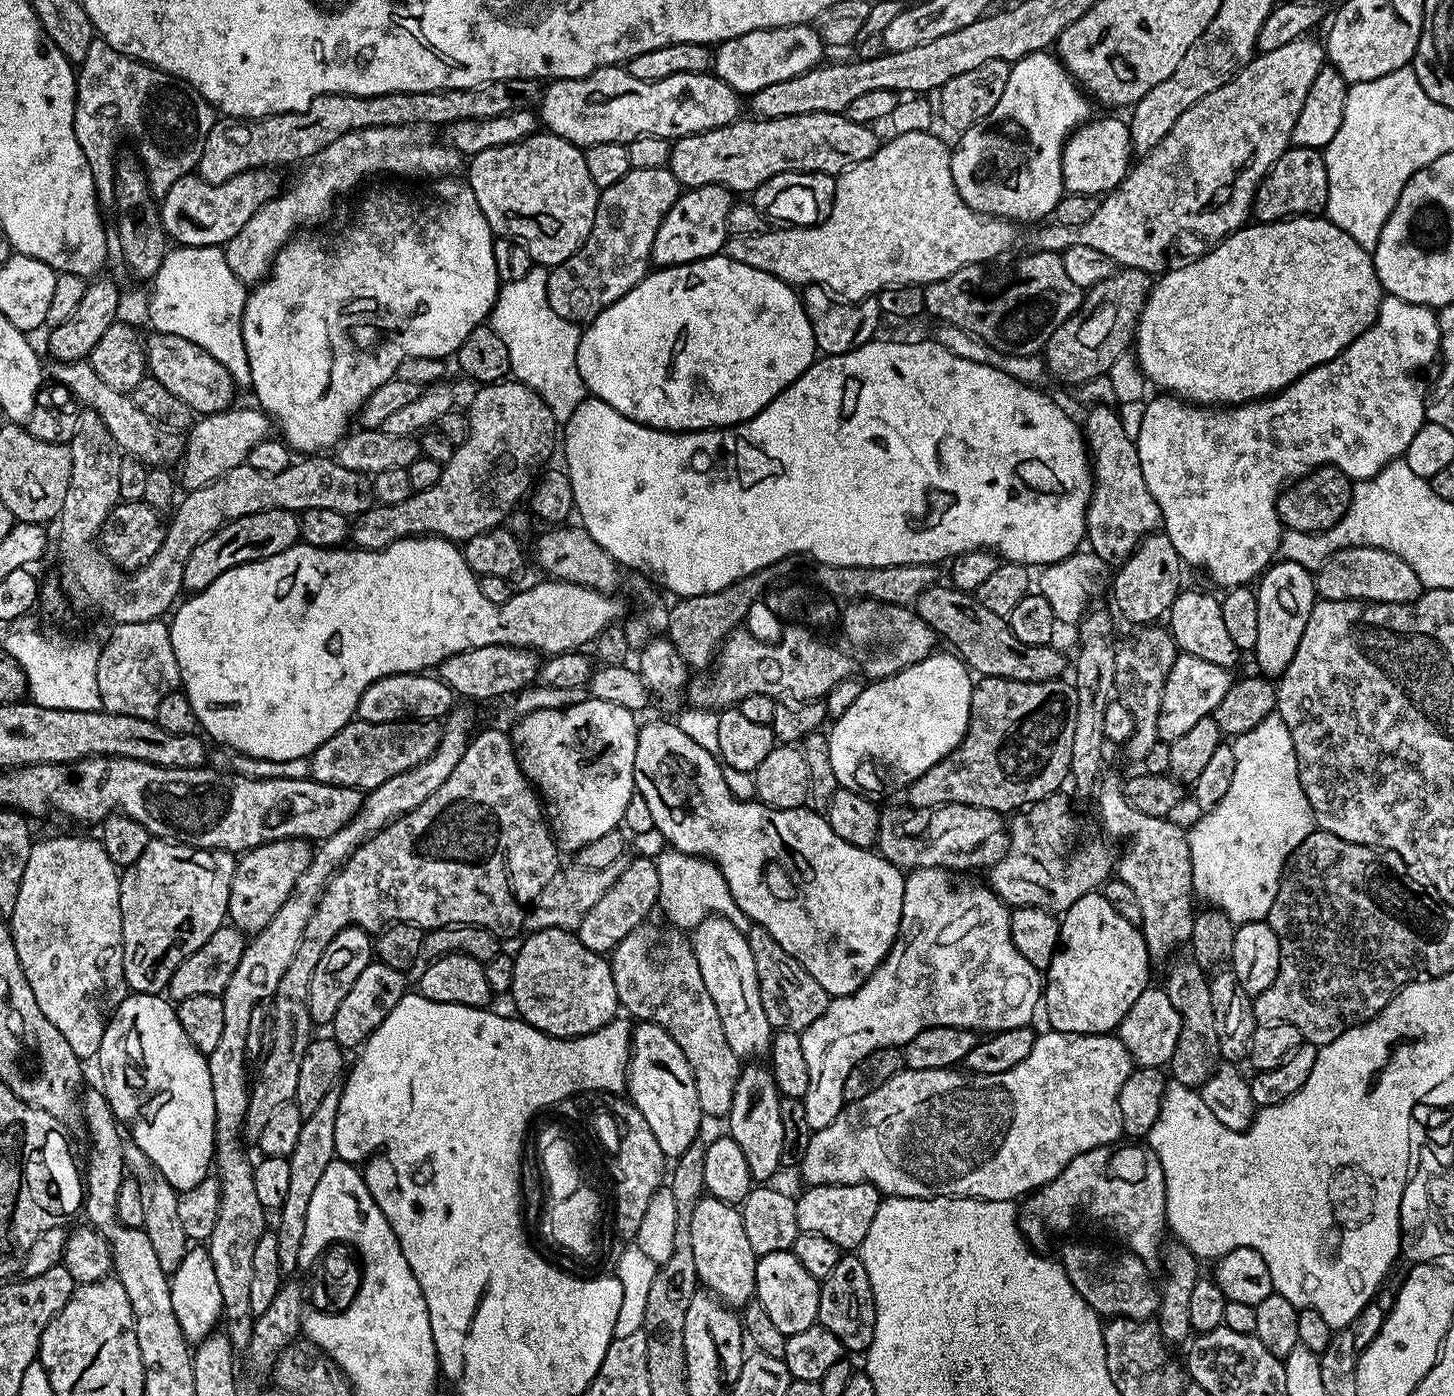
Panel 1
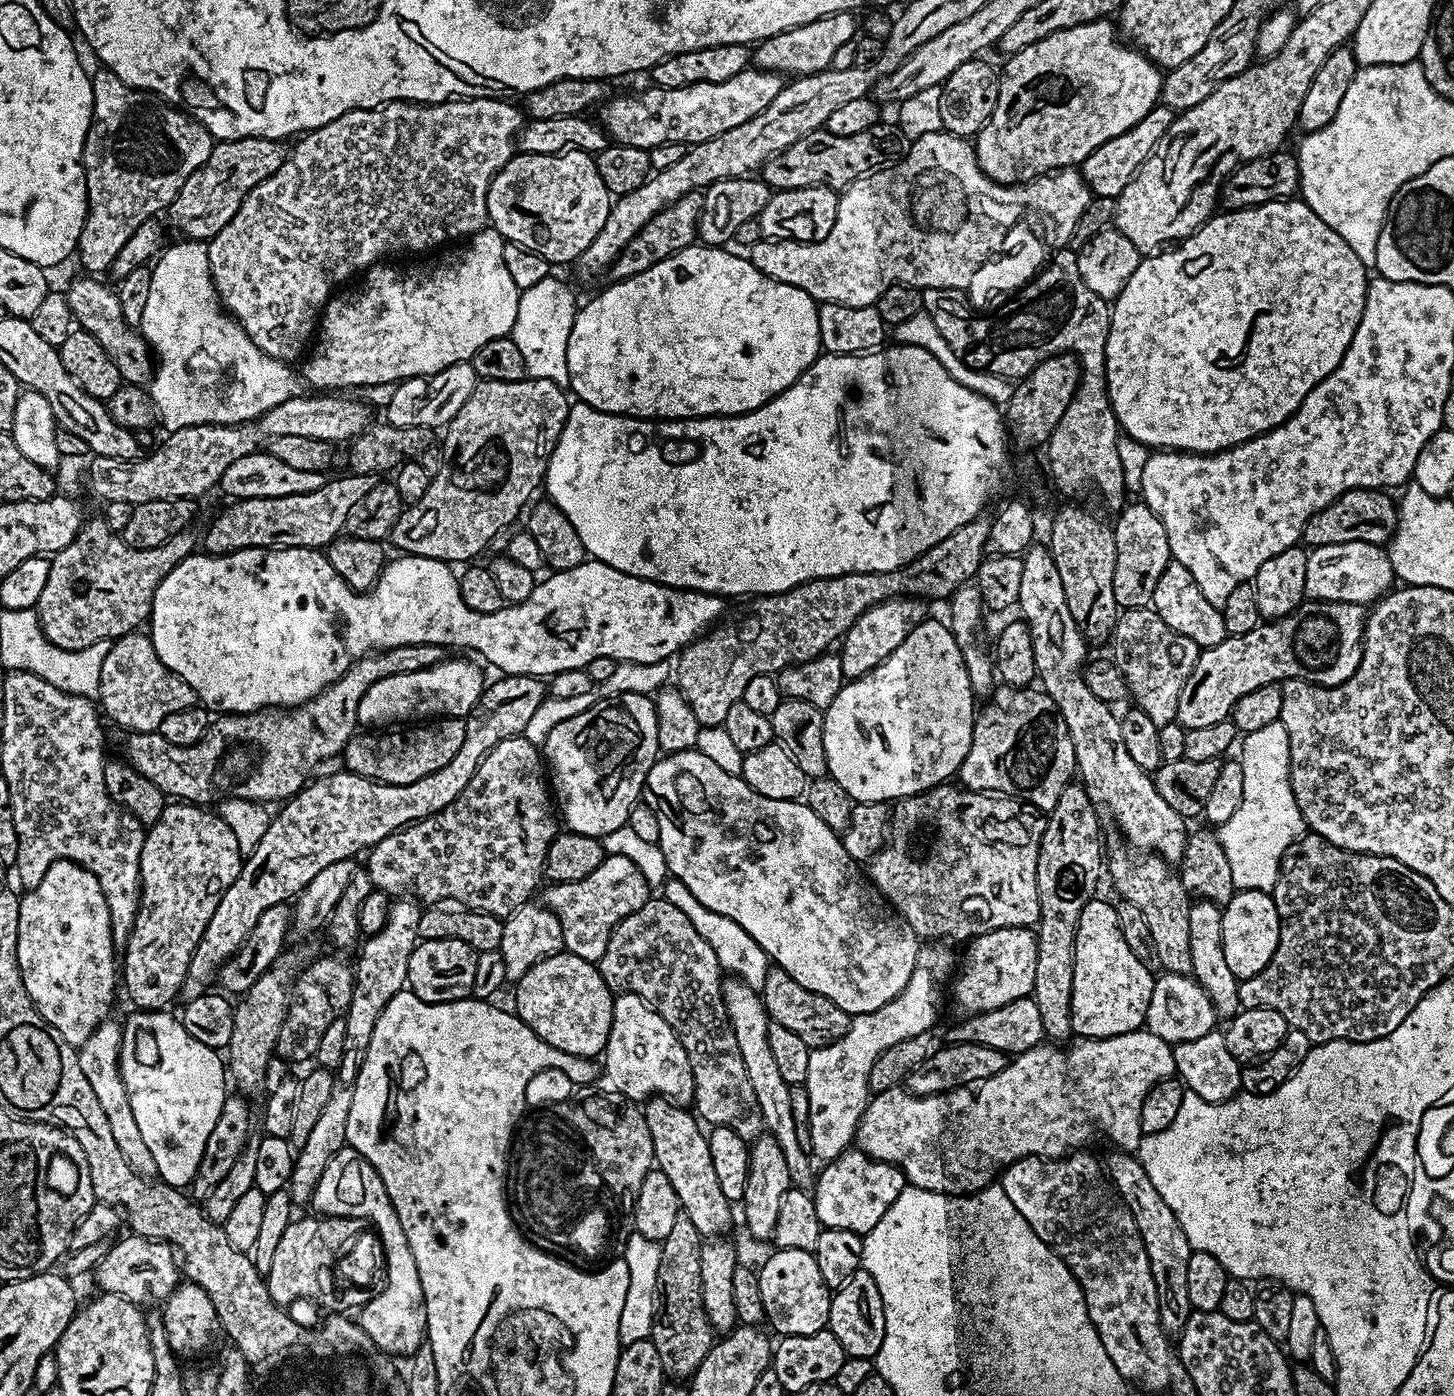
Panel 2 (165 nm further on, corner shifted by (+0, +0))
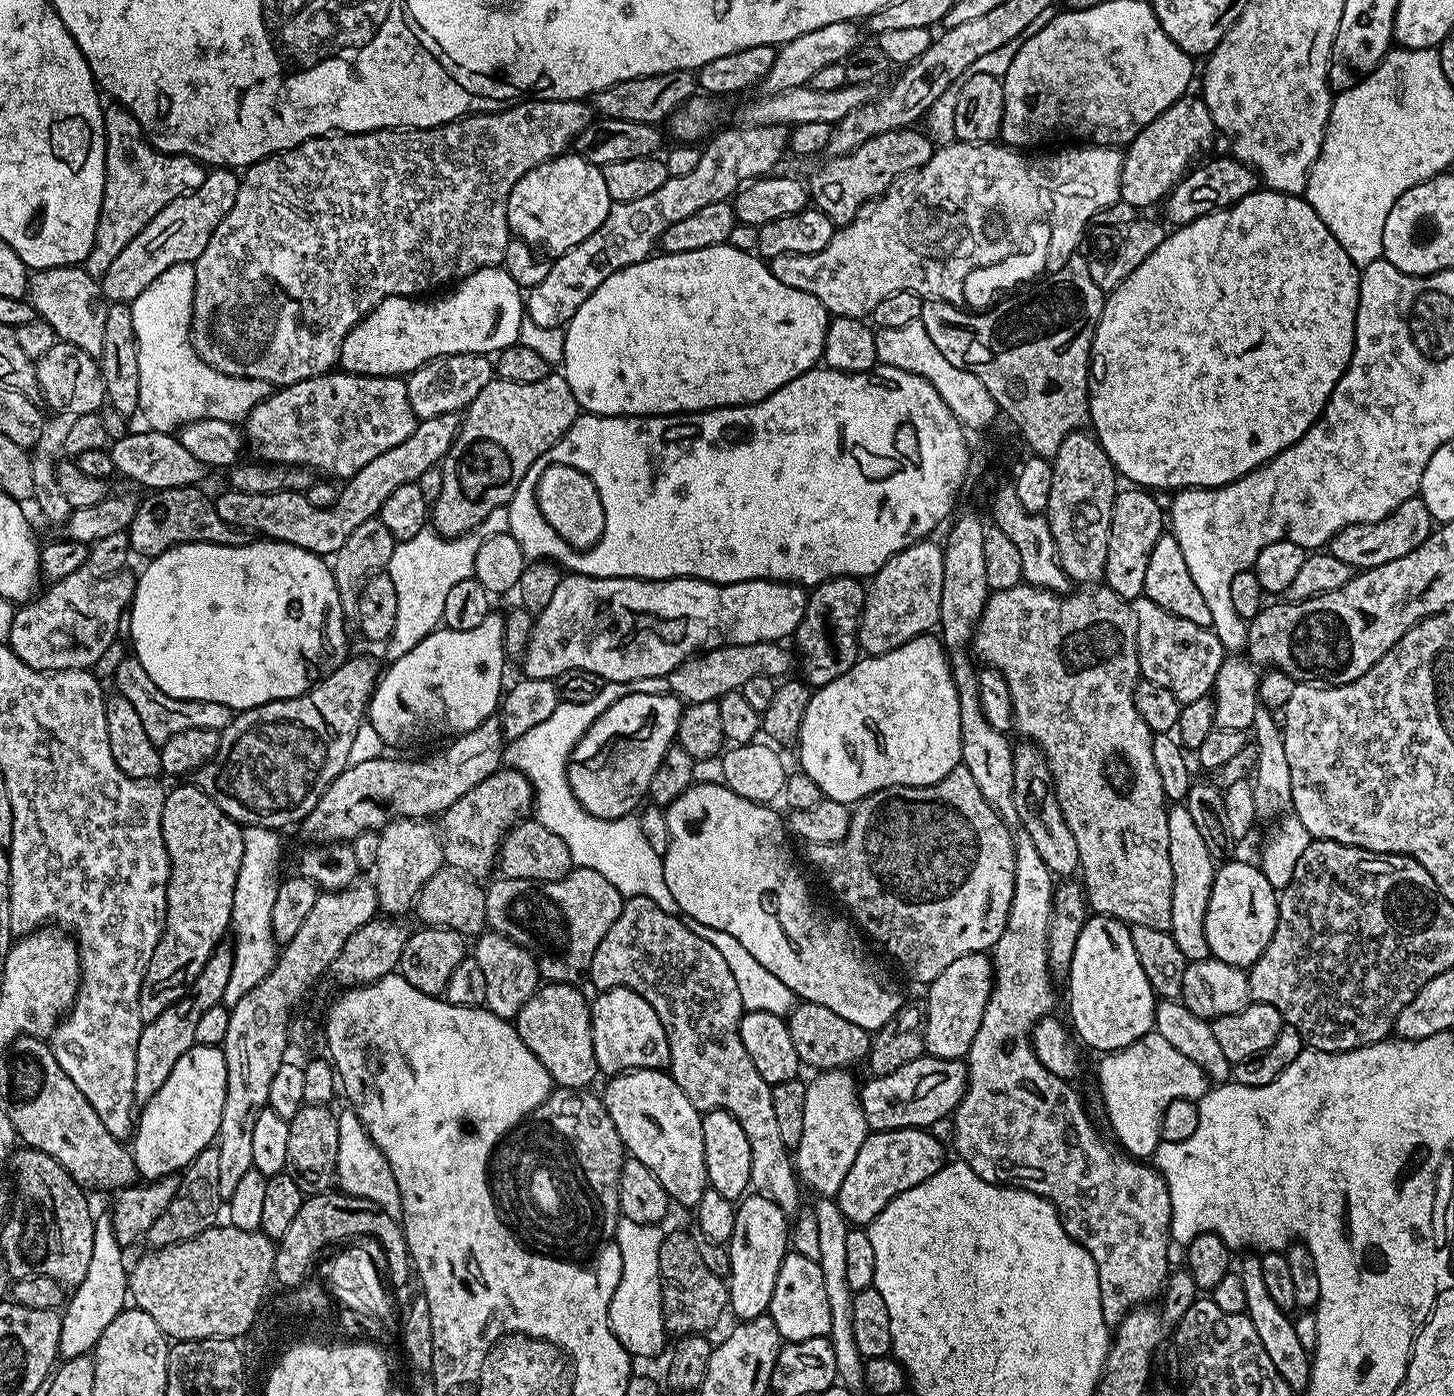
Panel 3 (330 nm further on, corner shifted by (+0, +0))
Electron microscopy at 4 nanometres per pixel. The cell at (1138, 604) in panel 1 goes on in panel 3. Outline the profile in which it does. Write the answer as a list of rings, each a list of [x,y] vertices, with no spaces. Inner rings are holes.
[[[1124,486],[1116,493],[1116,501],[1112,507],[1110,522],[1110,538],[1106,554],[1106,570],[1103,583],[1114,594],[1126,601],[1134,601],[1144,595],[1146,582],[1146,566],[1150,566],[1150,554],[1154,550],[1154,542],[1166,532],[1166,512],[1160,509],[1151,491],[1139,486]]]

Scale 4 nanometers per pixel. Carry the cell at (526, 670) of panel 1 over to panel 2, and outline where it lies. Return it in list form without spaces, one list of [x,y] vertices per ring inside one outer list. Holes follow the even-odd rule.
[[[411,644],[410,646],[394,646],[393,648],[385,648],[383,652],[373,652],[363,656],[360,660],[354,661],[350,666],[350,670],[346,670],[346,674],[342,674],[342,678],[338,678],[328,688],[323,688],[316,697],[312,700],[307,700],[305,704],[298,704],[294,708],[287,710],[282,708],[261,708],[258,712],[233,712],[231,714],[220,714],[213,719],[212,725],[206,730],[206,734],[202,734],[202,738],[198,742],[194,742],[194,746],[174,746],[174,742],[166,742],[166,738],[162,738],[160,731],[154,732],[128,732],[124,740],[124,752],[129,764],[146,774],[146,778],[150,778],[150,782],[154,782],[154,786],[158,786],[158,790],[162,790],[165,797],[175,798],[180,802],[191,802],[201,806],[212,806],[224,799],[224,797],[233,796],[238,799],[250,799],[259,802],[269,802],[268,800],[280,800],[279,802],[287,802],[293,796],[298,795],[305,786],[309,783],[312,771],[319,766],[323,760],[328,760],[331,756],[339,757],[343,753],[345,746],[352,739],[357,731],[358,725],[358,702],[362,702],[362,694],[366,694],[366,690],[370,690],[370,686],[374,686],[374,682],[378,682],[387,676],[394,674],[410,674],[414,670],[426,670],[435,664],[441,664],[446,658],[446,649],[443,644]]]

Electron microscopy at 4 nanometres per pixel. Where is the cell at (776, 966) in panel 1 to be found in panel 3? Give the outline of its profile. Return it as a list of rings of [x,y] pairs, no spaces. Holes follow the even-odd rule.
[[[800,1002],[793,1007],[786,1017],[790,1030],[790,1042],[794,1042],[794,1050],[798,1050],[801,1065],[812,1067],[812,1070],[830,1068],[847,1069],[848,1064],[856,1064],[868,1054],[870,1033],[854,1022],[846,1022],[834,1010],[826,1010],[826,1006]]]

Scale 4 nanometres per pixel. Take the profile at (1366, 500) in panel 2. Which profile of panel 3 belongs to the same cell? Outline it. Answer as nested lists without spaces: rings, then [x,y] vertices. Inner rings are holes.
[[[1415,495],[1402,502],[1402,506],[1398,506],[1398,510],[1394,510],[1392,515],[1378,522],[1346,526],[1328,541],[1326,548],[1334,558],[1346,562],[1353,570],[1363,570],[1394,562],[1394,558],[1402,558],[1410,554],[1410,550],[1418,550],[1418,546],[1422,546],[1422,542],[1426,542],[1433,531],[1434,521],[1430,510],[1426,510],[1426,502]]]

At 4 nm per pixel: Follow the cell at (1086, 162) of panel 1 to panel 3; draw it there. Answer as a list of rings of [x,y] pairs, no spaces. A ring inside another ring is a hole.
[[[1185,94],[1178,102],[1174,102],[1154,122],[1150,122],[1132,139],[1132,143],[1123,149],[1122,178],[1120,179],[1120,199],[1130,202],[1138,210],[1144,210],[1151,204],[1159,205],[1171,192],[1172,187],[1193,167],[1196,155],[1203,148],[1212,144],[1212,139],[1218,136],[1216,123],[1212,121],[1206,102],[1199,95]]]

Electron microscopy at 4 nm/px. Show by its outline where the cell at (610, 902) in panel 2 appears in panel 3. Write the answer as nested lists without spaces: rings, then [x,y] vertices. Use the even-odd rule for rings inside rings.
[[[573,867],[566,878],[561,880],[510,880],[496,878],[492,885],[486,888],[486,918],[488,928],[493,932],[510,938],[516,944],[521,944],[529,950],[535,949],[535,944],[544,952],[535,953],[536,969],[545,981],[553,984],[581,983],[580,979],[588,976],[590,966],[594,962],[594,950],[598,950],[598,942],[606,938],[606,930],[614,926],[618,914],[622,914],[625,897],[598,870]]]

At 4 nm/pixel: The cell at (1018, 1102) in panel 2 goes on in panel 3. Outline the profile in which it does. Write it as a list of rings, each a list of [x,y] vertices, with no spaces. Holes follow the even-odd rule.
[[[1155,1030],[1147,1032],[1142,1038],[1138,1038],[1130,1046],[1120,1048],[1117,1052],[1104,1054],[1100,1059],[1100,1084],[1098,1090],[1104,1096],[1105,1109],[1112,1116],[1112,1132],[1120,1139],[1119,1147],[1127,1155],[1133,1158],[1148,1158],[1155,1153],[1156,1147],[1160,1145],[1160,1116],[1175,1100],[1195,1100],[1199,1102],[1204,1093],[1210,1087],[1210,1081],[1206,1073],[1186,1054],[1178,1054],[1166,1038],[1162,1038]]]

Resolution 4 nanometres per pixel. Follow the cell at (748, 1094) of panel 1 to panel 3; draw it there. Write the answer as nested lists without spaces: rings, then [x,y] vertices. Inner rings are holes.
[[[759,1194],[745,1195],[736,1204],[734,1234],[728,1239],[726,1247],[730,1254],[730,1270],[726,1277],[730,1312],[733,1312],[737,1316],[735,1319],[740,1322],[765,1315],[770,1306],[770,1298],[774,1294],[774,1282],[778,1278],[778,1266],[782,1266],[784,1257],[790,1251],[789,1217],[770,1198]]]

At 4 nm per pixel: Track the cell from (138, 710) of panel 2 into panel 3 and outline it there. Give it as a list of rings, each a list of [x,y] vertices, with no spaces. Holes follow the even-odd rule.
[[[125,658],[118,666],[114,683],[116,683],[115,691],[119,695],[125,696],[134,706],[138,718],[142,718],[142,727],[150,737],[150,742],[154,742],[158,746],[164,744],[166,738],[172,737],[173,734],[180,734],[182,730],[197,728],[221,733],[234,715],[233,709],[222,706],[218,702],[170,698],[170,694],[166,694],[162,690],[158,690],[158,686],[154,686],[150,674],[146,674],[146,670],[142,670],[142,662],[138,662],[134,658]]]

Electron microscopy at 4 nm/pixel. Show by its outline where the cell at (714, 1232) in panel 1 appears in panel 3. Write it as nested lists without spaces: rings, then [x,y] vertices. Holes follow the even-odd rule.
[[[659,1068],[625,1070],[620,1075],[611,1077],[607,1083],[602,1091],[602,1099],[610,1114],[610,1122],[614,1122],[614,1130],[618,1130],[622,1138],[625,1153],[631,1159],[642,1162],[642,1166],[646,1166],[646,1170],[650,1170],[650,1174],[662,1182],[669,1201],[676,1203],[677,1200],[682,1207],[695,1209],[702,1194],[710,1186],[706,1150],[702,1142],[702,1113],[693,1106],[690,1098],[686,1098],[686,1094],[682,1094],[678,1082],[674,1082],[667,1071]]]

